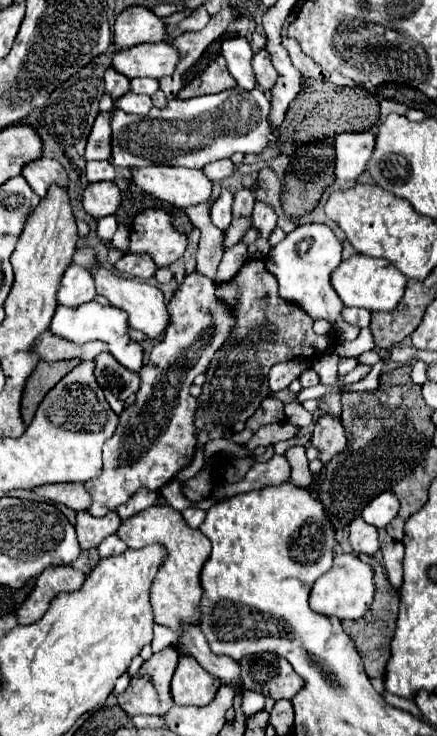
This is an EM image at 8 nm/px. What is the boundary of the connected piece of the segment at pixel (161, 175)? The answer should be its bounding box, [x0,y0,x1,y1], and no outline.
[131,166,211,208]

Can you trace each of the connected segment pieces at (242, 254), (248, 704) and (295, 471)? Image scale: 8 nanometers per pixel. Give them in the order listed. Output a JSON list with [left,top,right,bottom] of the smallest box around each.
[[215,242,247,284],[241,690,265,718],[285,446,313,488]]

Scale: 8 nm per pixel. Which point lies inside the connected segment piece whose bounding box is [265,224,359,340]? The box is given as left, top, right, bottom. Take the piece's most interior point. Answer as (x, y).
(302, 263)

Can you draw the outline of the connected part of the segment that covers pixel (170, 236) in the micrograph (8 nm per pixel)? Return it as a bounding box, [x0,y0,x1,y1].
[131,210,187,268]

